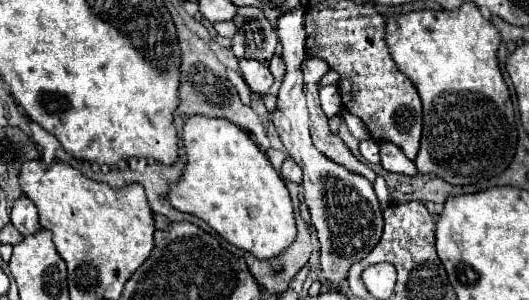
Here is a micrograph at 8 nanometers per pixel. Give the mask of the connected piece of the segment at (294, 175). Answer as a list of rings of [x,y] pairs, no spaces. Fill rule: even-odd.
[[[291,157],[285,159],[285,163],[283,163],[283,167],[281,167],[281,175],[283,175],[285,179],[289,179],[289,181],[301,183],[301,169],[297,167],[297,163],[295,163]]]

